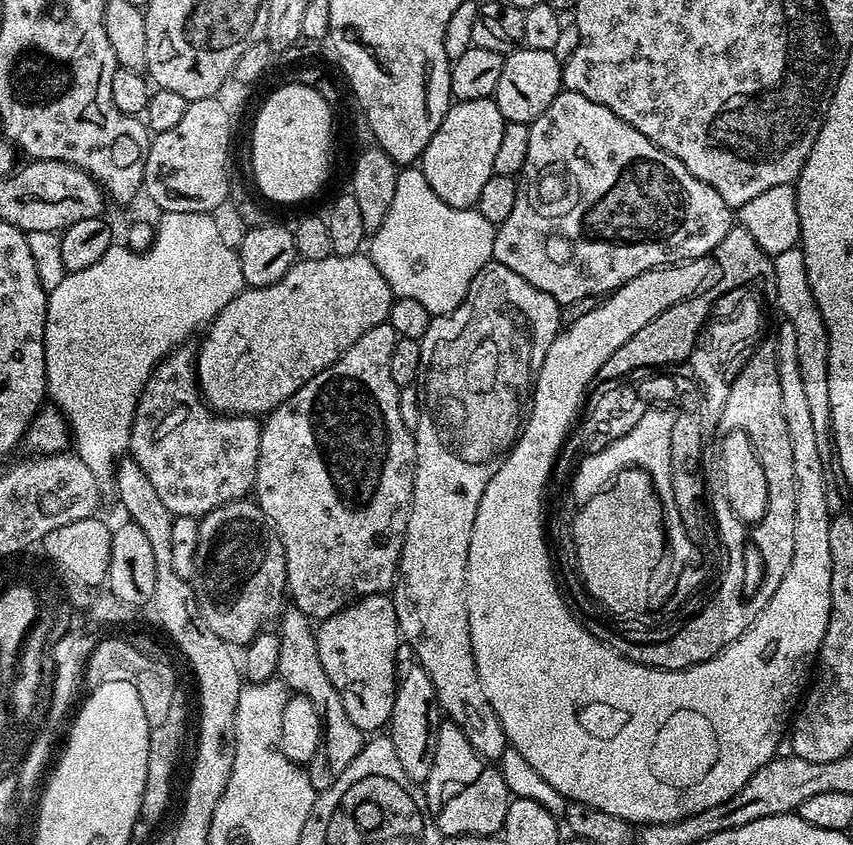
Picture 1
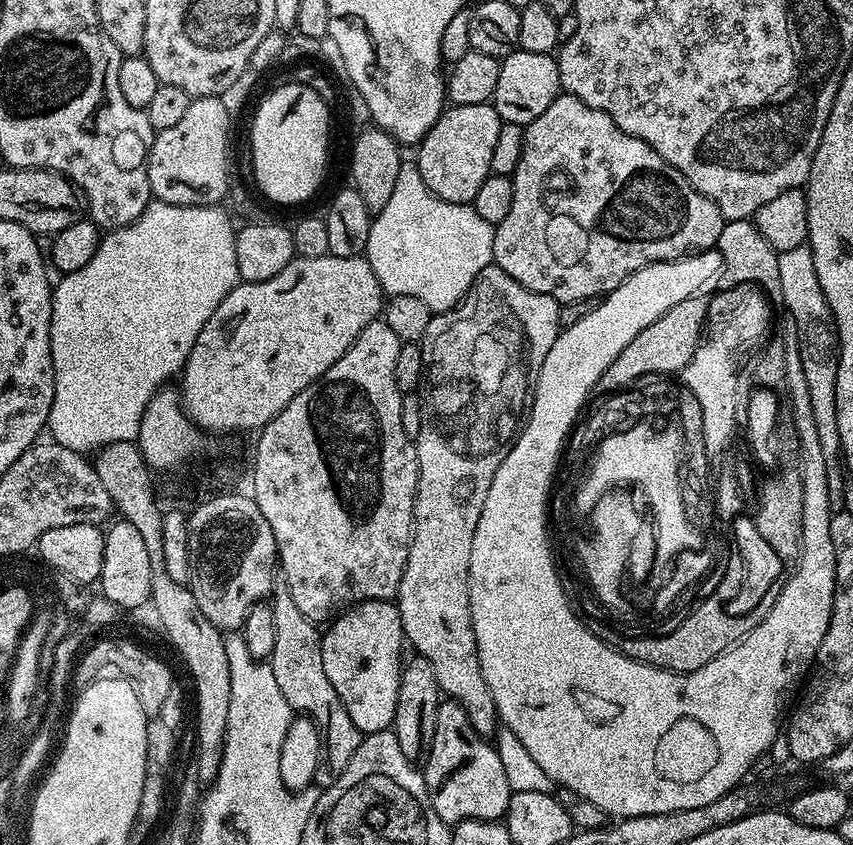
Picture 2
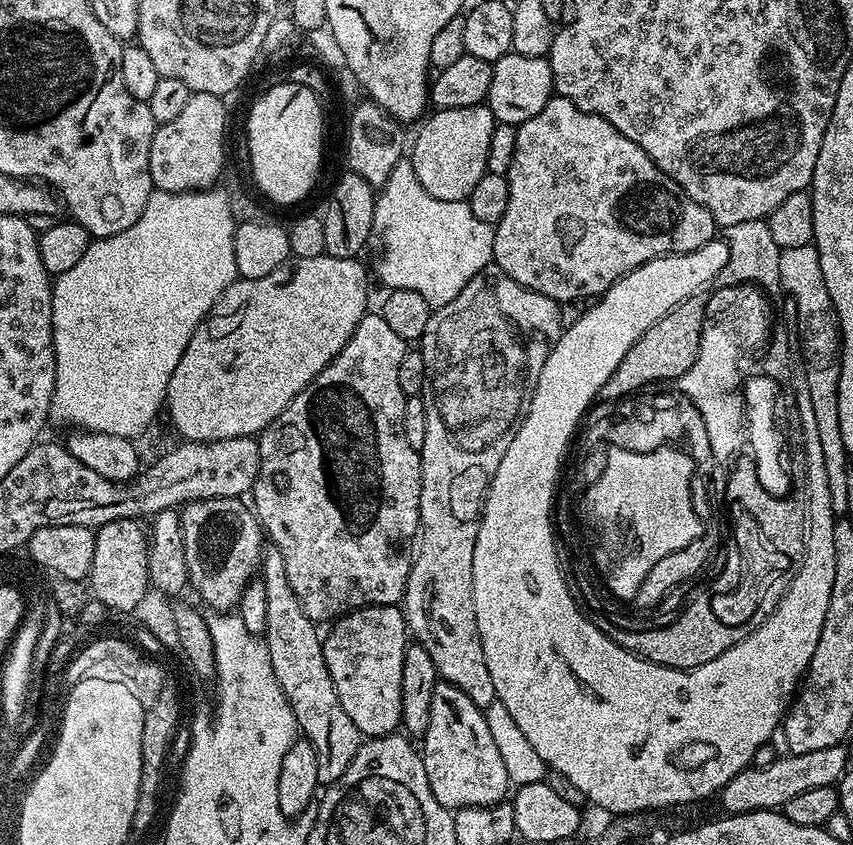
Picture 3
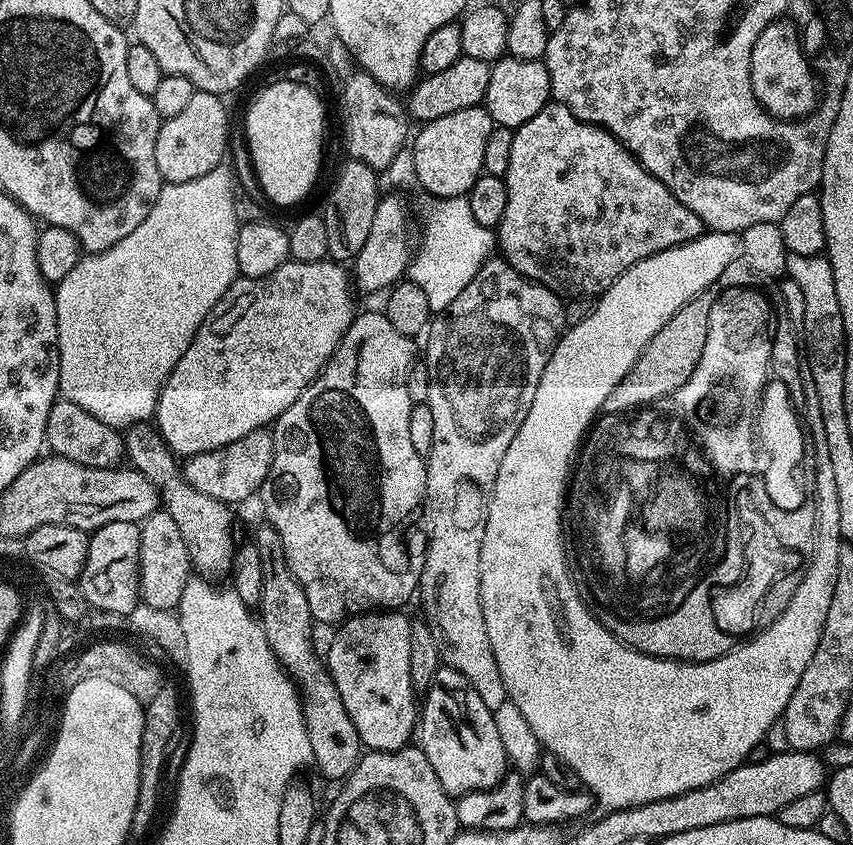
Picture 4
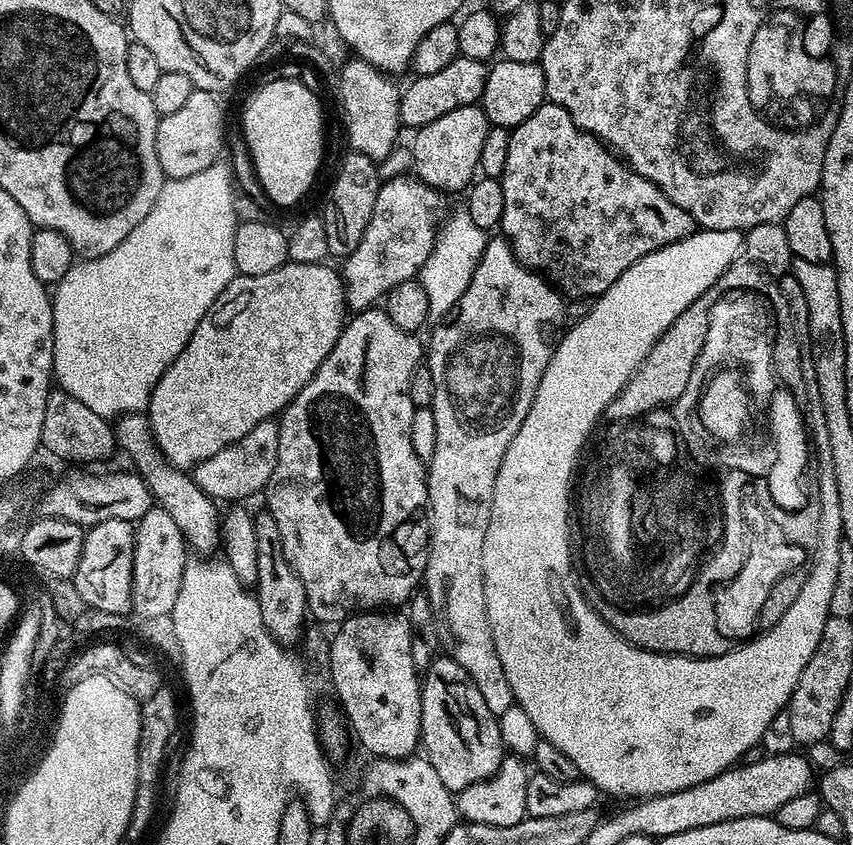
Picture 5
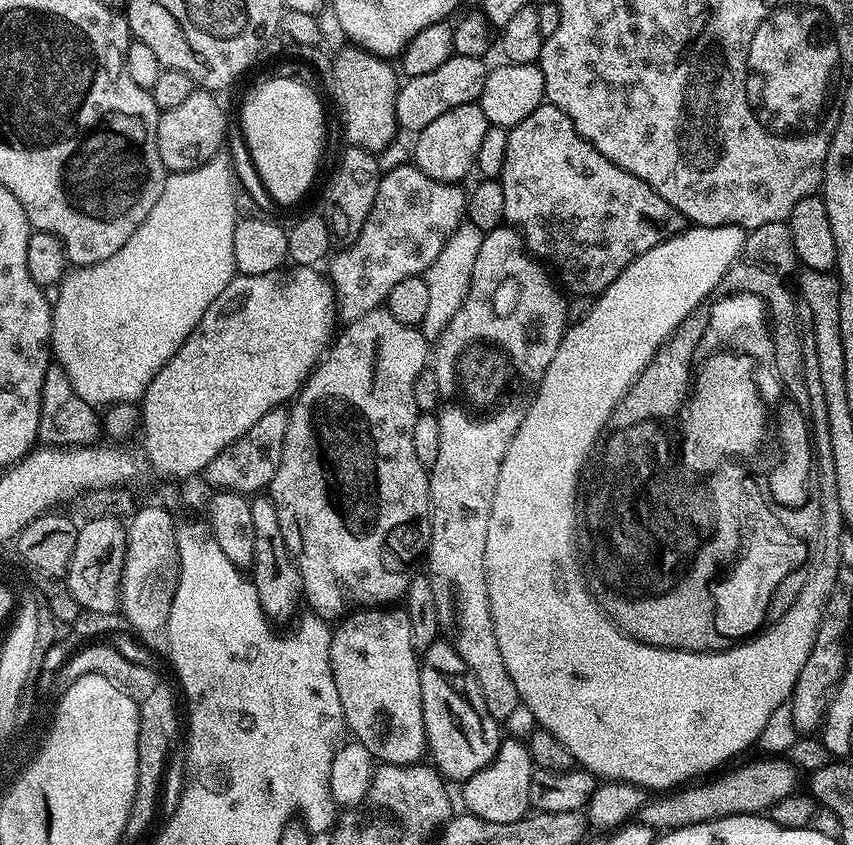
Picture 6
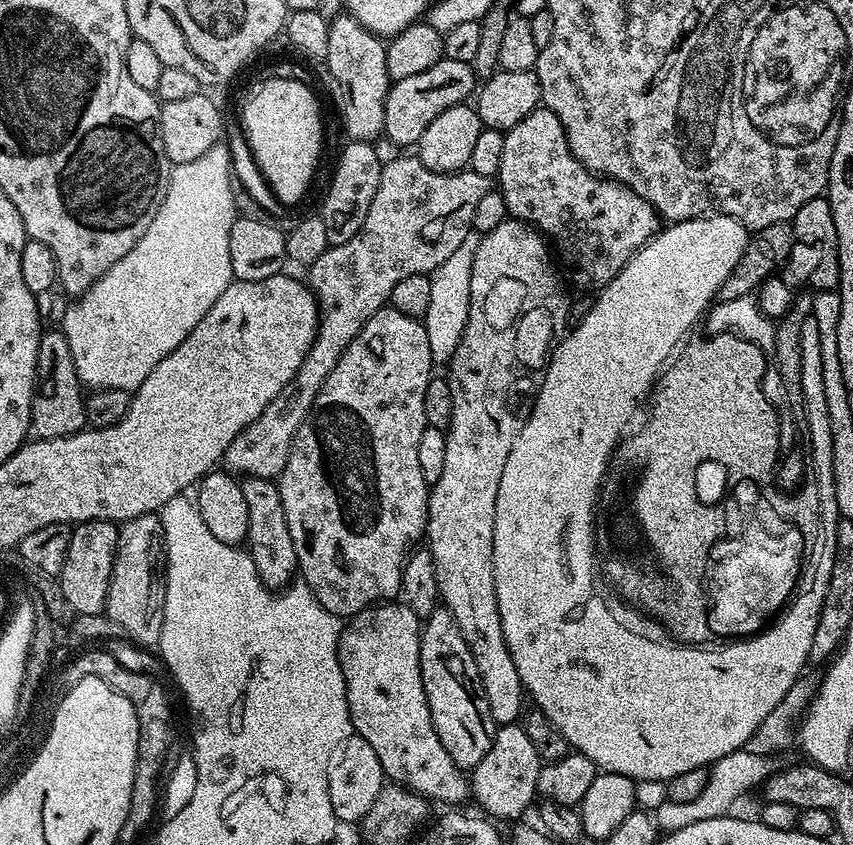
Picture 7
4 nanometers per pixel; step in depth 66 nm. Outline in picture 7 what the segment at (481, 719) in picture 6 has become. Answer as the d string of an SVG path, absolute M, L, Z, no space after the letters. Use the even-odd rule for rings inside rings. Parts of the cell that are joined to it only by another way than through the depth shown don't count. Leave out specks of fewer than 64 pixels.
M443 606L437 607L435 612L427 616L420 629L420 669L434 730L442 746L446 746L446 754L454 758L459 768L465 770L475 768L478 762L482 762L482 758L486 758L486 750L490 750L492 734L498 725L492 721L490 706L486 706L478 666L474 666L474 654L470 654L470 646L466 646L466 638L462 638L462 630L458 630L458 622L454 622L454 614Z

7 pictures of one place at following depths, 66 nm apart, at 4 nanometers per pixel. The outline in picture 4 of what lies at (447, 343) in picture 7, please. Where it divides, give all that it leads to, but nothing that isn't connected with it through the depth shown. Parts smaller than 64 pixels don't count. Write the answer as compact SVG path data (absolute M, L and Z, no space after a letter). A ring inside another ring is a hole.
M446 196L443 198L432 198L427 201L429 204L424 208L424 225L420 228L420 245L415 245L408 261L406 276L409 281L422 290L426 290L426 299L430 302L430 310L433 314L443 313L470 286L470 282L482 270L482 266L494 252L493 229L482 226L474 219L470 210L470 202L467 196Z

